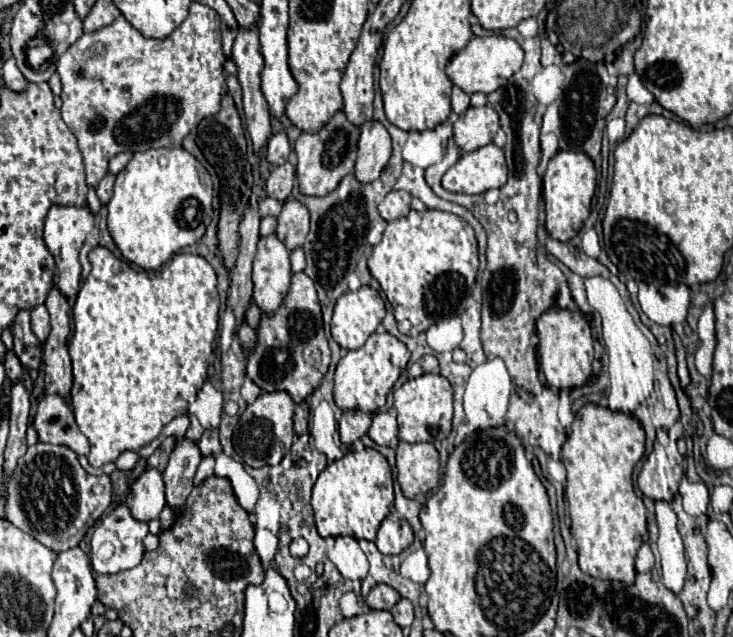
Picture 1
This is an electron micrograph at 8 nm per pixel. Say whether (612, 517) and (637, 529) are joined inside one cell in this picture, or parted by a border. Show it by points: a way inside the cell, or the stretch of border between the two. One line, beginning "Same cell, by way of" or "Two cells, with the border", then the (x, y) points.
Same cell, by way of (624, 530)

